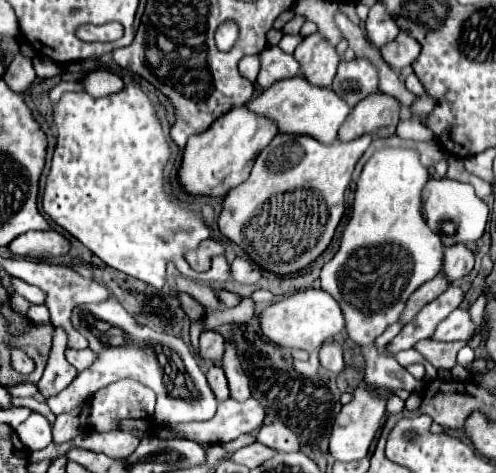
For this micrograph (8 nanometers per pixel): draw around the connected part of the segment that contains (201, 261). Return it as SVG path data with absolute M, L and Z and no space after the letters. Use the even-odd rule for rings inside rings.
M200 242L198 248L186 250L184 258L196 272L208 272L212 258L222 256L224 252L226 252L226 248L220 242Z

